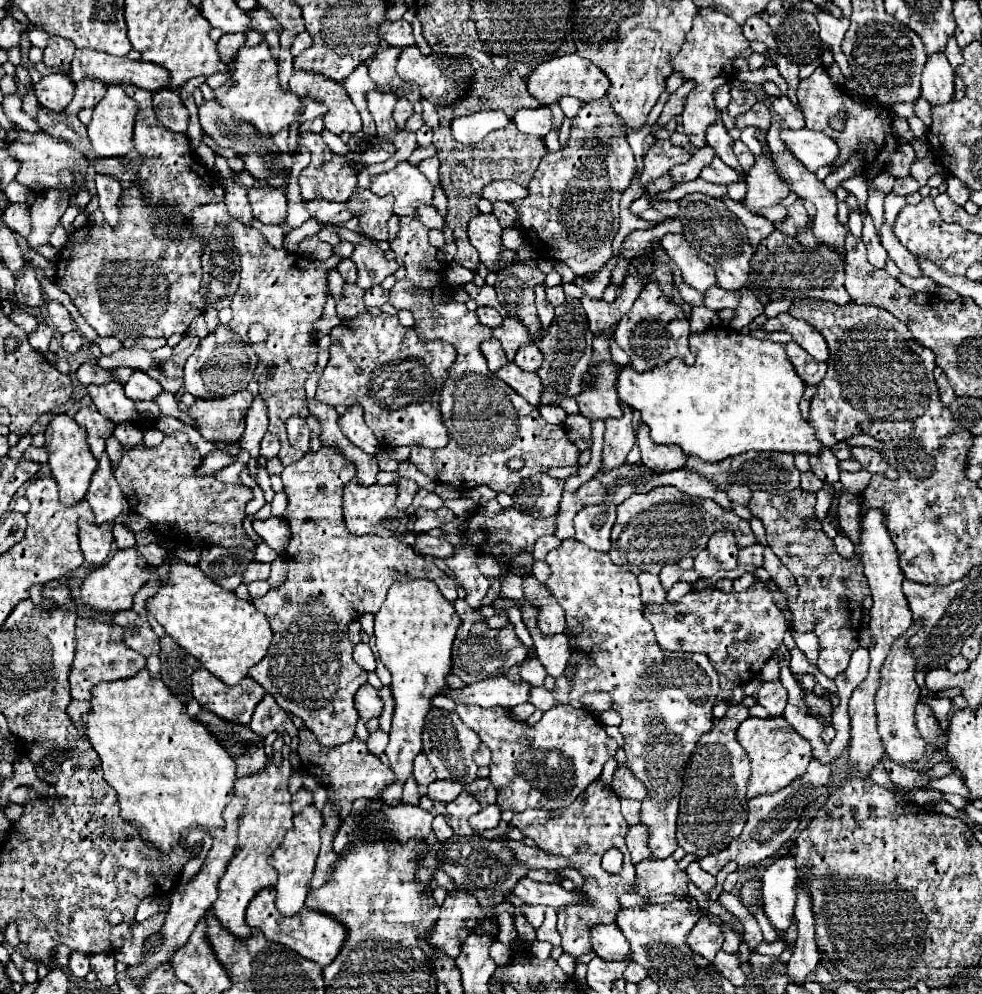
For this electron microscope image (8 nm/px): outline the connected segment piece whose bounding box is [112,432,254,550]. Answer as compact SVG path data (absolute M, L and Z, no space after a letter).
M184 432L166 436L162 444L148 448L144 442L136 446L124 446L118 464L112 464L114 478L120 484L126 500L136 500L134 510L148 518L158 530L172 530L186 538L194 548L208 546L244 546L254 548L250 538L244 534L242 520L246 518L244 508L252 500L252 488L242 482L218 482L214 474L198 476L196 468L202 464L202 456L196 446L188 442Z

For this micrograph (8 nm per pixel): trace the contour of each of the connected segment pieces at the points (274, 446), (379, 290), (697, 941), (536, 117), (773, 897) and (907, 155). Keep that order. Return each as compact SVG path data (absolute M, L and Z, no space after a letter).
M266 432L266 436L262 438L262 448L260 448L260 456L264 456L266 460L278 456L280 450L280 442L276 440L276 436L272 436L270 432Z
M372 286L370 290L366 290L364 302L366 302L366 306L378 306L380 308L384 302L388 302L388 292L382 286Z
M702 916L696 924L696 928L690 932L688 936L688 946L698 952L700 956L704 956L706 960L714 960L716 952L722 948L724 942L724 932L718 924L714 924L710 918Z
M536 108L536 110L518 110L514 122L520 132L546 136L552 128L552 112L550 108Z
M792 856L774 858L762 874L762 902L776 932L788 932L796 906L796 868Z
M900 144L900 148L896 148L896 154L892 154L892 160L888 160L886 172L890 172L894 178L904 178L908 176L908 170L914 160L914 148L910 144Z

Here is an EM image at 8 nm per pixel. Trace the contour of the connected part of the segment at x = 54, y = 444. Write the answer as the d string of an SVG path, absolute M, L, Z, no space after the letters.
M58 414L52 418L52 422L46 428L46 450L48 450L48 464L52 468L52 476L60 486L60 500L68 506L78 504L80 500L84 500L86 490L90 486L92 474L98 468L98 460L92 456L92 452L88 452L88 442L84 436L84 428L80 428L70 416L66 414Z

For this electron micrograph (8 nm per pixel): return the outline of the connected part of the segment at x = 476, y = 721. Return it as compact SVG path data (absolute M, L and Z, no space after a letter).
M436 696L432 704L464 718L492 750L490 780L498 786L498 806L512 808L516 812L524 812L526 808L566 808L602 774L604 762L618 750L616 740L612 740L596 716L584 708L576 710L572 706L556 706L544 712L536 726L530 726L510 718L504 708L456 704L454 700L448 700L448 696Z

